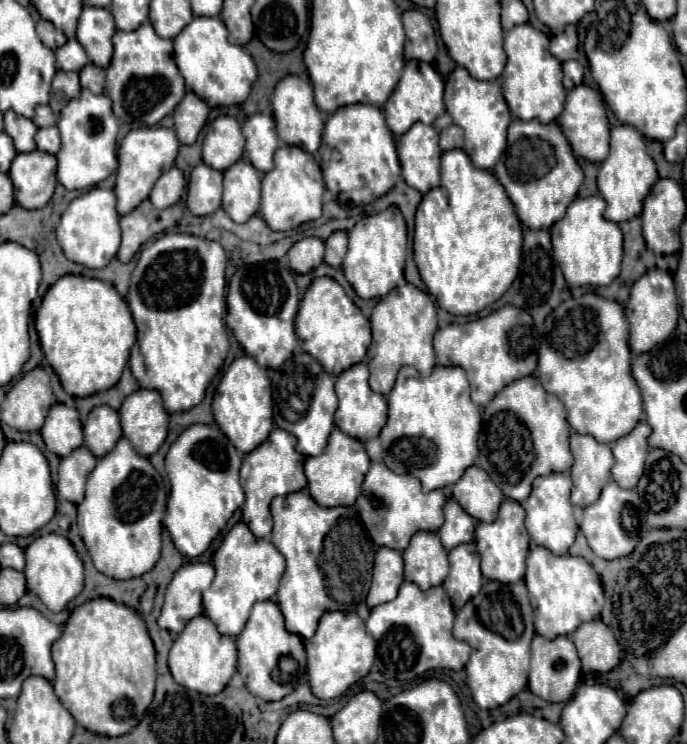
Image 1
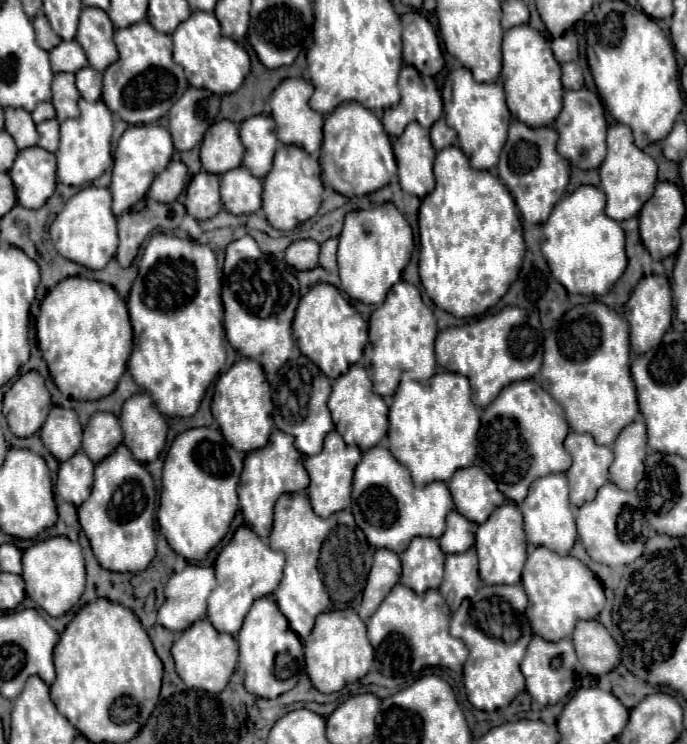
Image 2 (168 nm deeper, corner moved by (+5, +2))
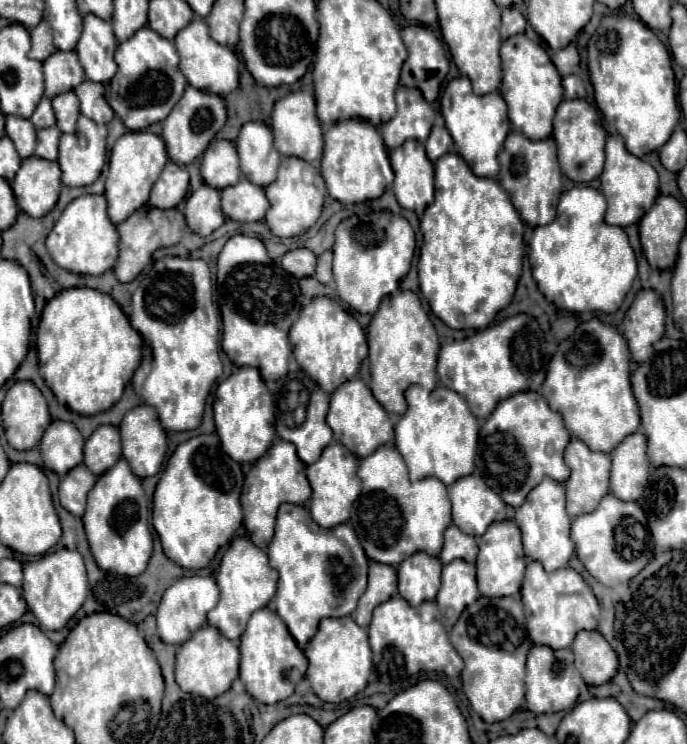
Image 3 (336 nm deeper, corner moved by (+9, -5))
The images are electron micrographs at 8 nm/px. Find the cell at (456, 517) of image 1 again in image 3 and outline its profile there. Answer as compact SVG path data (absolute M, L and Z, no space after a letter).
M450 525L444 533L444 549L440 553L442 563L450 563L454 559L464 559L474 563L478 555L478 545L472 535L464 535L456 525Z

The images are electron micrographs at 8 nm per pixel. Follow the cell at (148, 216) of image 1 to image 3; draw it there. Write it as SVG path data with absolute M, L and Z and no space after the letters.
M150 205L140 207L136 213L132 213L124 223L118 225L118 235L120 235L120 257L114 267L114 273L120 283L130 283L136 279L136 275L150 263L152 255L156 249L162 247L172 247L182 239L182 233L186 229L184 215L178 209L156 209Z

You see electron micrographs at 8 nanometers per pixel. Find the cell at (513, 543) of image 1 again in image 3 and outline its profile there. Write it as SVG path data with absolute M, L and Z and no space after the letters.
M496 521L488 527L488 531L478 537L478 559L476 559L476 569L478 569L478 591L480 595L518 595L520 593L520 583L524 579L524 569L526 569L526 557L522 549L522 537L520 529L516 527L514 521Z

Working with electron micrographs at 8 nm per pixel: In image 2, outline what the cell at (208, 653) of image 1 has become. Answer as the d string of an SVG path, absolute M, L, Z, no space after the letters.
M204 618L180 634L176 644L172 646L172 658L176 664L176 674L184 680L184 684L188 684L188 688L218 694L224 690L232 672L236 670L238 644L236 644L234 636L216 632L216 628Z

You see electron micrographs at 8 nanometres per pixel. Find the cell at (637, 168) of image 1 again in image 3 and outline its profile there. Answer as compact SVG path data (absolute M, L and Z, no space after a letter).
M610 135L606 143L606 163L604 171L600 175L602 183L602 193L608 201L608 211L606 211L606 223L618 225L618 227L628 227L634 225L642 219L644 211L652 207L654 199L658 197L658 173L656 169L628 153L624 147L624 139L620 135Z

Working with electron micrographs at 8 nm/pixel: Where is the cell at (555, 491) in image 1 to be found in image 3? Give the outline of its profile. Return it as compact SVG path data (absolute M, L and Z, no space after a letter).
M546 477L530 491L528 499L516 509L514 521L522 531L524 553L528 559L540 561L546 571L556 571L568 565L570 557L574 555L574 543L570 539L570 517L564 507L564 485Z

